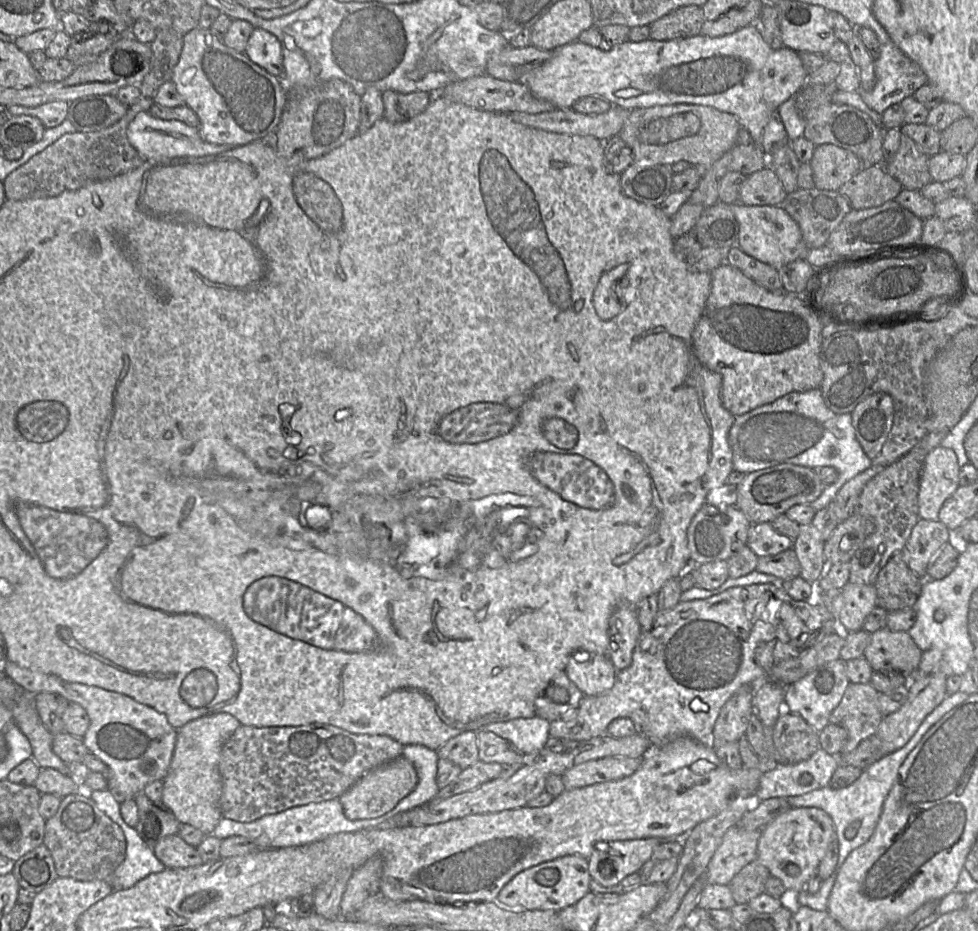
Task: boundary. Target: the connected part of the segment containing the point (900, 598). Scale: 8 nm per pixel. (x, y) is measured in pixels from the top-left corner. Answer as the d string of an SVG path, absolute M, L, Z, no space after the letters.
M903 552L895 553L875 581L877 606L888 612L913 608L923 581L909 568Z

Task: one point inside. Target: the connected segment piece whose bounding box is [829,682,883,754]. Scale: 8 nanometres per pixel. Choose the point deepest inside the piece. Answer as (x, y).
(858, 712)

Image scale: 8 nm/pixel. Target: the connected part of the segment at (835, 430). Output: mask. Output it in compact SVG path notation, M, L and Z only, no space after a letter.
M819 388L804 392L791 392L769 404L762 405L743 415L735 416L729 431L728 441L732 450L733 471L748 474L779 464L794 464L809 468L827 466L836 469L838 473L836 481L827 485L821 495L810 504L816 512L834 500L846 482L872 466L872 460L865 454L856 439L851 414L832 412L826 406Z

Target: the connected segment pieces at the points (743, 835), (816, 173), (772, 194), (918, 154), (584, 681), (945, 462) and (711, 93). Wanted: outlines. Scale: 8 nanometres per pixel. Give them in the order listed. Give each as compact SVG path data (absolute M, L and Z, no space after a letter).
M728 829L707 866L707 882L728 885L743 867L757 859L760 835L761 830Z
M834 144L817 145L809 164L815 188L830 191L838 191L864 167L854 153Z
M768 165L746 176L740 188L738 201L746 206L779 206L786 196L781 181Z
M901 134L900 146L895 155L888 161L884 160L881 165L873 166L881 166L886 173L898 180L903 188L919 191L933 181L928 169L928 160L929 156L923 153L911 138Z
M577 650L570 656L565 672L586 696L596 696L611 689L618 673L607 655L585 650Z
M938 446L925 456L918 493L920 519L938 520L942 505L959 487L960 469L952 449Z
M754 23L719 37L699 34L665 41L627 40L614 47L592 47L576 40L554 50L547 61L524 74L518 82L527 86L533 96L552 103L556 108L571 108L586 96L600 96L613 106L629 110L673 104L710 106L735 116L741 127L749 132L752 143L760 146L770 116L806 85L808 76L798 52L784 46L772 49Z

